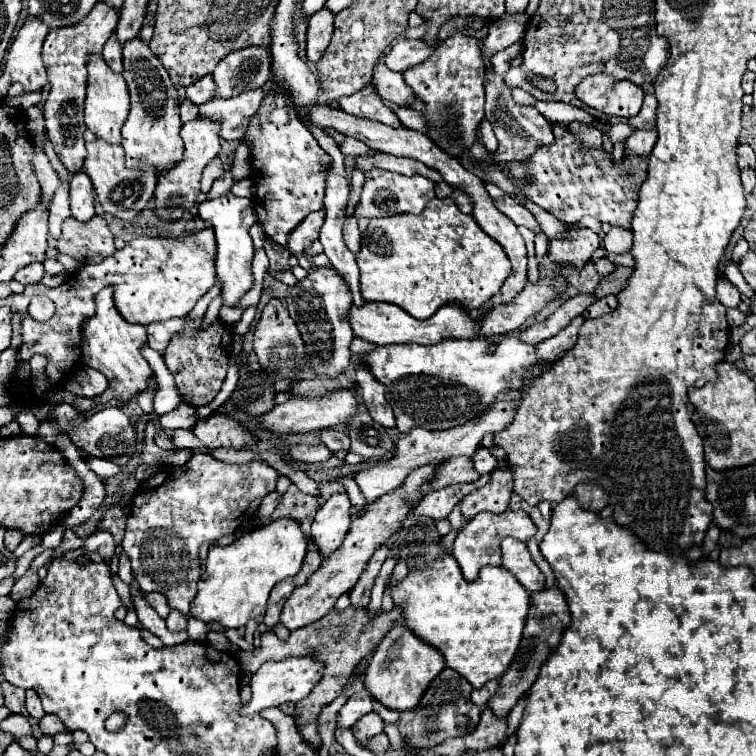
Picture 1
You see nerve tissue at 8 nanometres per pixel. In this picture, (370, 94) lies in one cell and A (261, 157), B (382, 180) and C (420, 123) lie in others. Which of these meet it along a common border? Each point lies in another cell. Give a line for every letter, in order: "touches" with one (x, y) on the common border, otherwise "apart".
A: apart
B: apart
C: touches (393, 110)

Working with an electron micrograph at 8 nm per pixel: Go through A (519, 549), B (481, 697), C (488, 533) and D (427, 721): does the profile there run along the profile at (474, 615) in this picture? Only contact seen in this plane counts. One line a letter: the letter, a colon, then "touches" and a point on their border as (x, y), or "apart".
A: touches (516, 578)
B: touches (486, 682)
C: touches (478, 572)
D: touches (461, 675)

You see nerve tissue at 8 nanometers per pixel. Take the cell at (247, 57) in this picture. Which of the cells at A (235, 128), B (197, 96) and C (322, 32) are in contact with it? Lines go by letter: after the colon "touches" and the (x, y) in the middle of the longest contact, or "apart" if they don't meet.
A: touches (239, 94)
B: touches (215, 85)
C: apart

